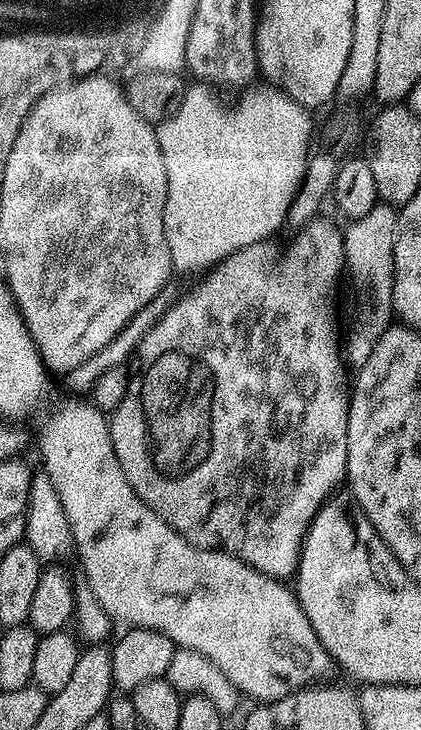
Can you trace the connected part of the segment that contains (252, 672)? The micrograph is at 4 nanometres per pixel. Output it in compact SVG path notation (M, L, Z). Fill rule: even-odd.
M91 402L70 404L49 416L48 421L44 424L44 433L40 436L40 460L44 463L43 475L48 476L50 482L54 482L54 490L58 490L58 498L62 502L62 506L66 510L66 518L70 522L74 552L80 555L80 564L84 567L85 578L88 579L85 580L86 586L92 591L94 598L98 598L98 606L102 606L102 610L106 610L108 617L117 625L124 624L123 626L128 628L158 630L158 634L166 634L166 638L170 638L177 648L189 648L210 658L210 662L214 662L214 666L218 666L218 670L222 670L222 674L226 674L226 678L230 678L230 682L234 682L236 689L245 697L253 696L253 701L281 700L300 688L315 685L317 683L316 664L331 665L333 659L332 655L322 646L318 634L314 634L314 626L310 626L310 618L306 618L295 591L285 581L262 574L230 554L190 544L186 538L182 538L182 534L175 532L164 519L158 514L154 514L154 510L150 510L150 506L146 506L146 502L142 502L142 498L138 498L134 486L130 486L130 482L126 482L126 474L122 474L122 466L114 454L108 421L109 417Z

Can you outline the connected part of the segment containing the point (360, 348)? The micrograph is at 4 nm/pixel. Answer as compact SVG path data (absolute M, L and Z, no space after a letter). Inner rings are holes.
M378 202L374 210L368 211L365 217L353 220L343 229L344 259L349 273L360 279L364 287L364 296L368 299L368 312L360 316L356 330L346 338L346 360L352 363L353 369L366 366L374 342L382 338L394 324L392 310L392 291L394 290L394 242L398 234L398 212L393 205Z

